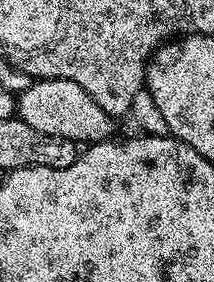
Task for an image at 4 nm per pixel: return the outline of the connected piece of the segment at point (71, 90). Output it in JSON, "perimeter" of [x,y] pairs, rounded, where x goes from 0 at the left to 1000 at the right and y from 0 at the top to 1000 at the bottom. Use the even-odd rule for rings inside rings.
{"perimeter":[[[210,273],[150,284],[112,330],[79,344],[79,411],[89,426],[136,436],[173,465],[210,479],[266,479],[285,493],[322,493],[355,507],[439,507],[495,500],[523,482],[542,433],[360,294],[280,273]]]}

